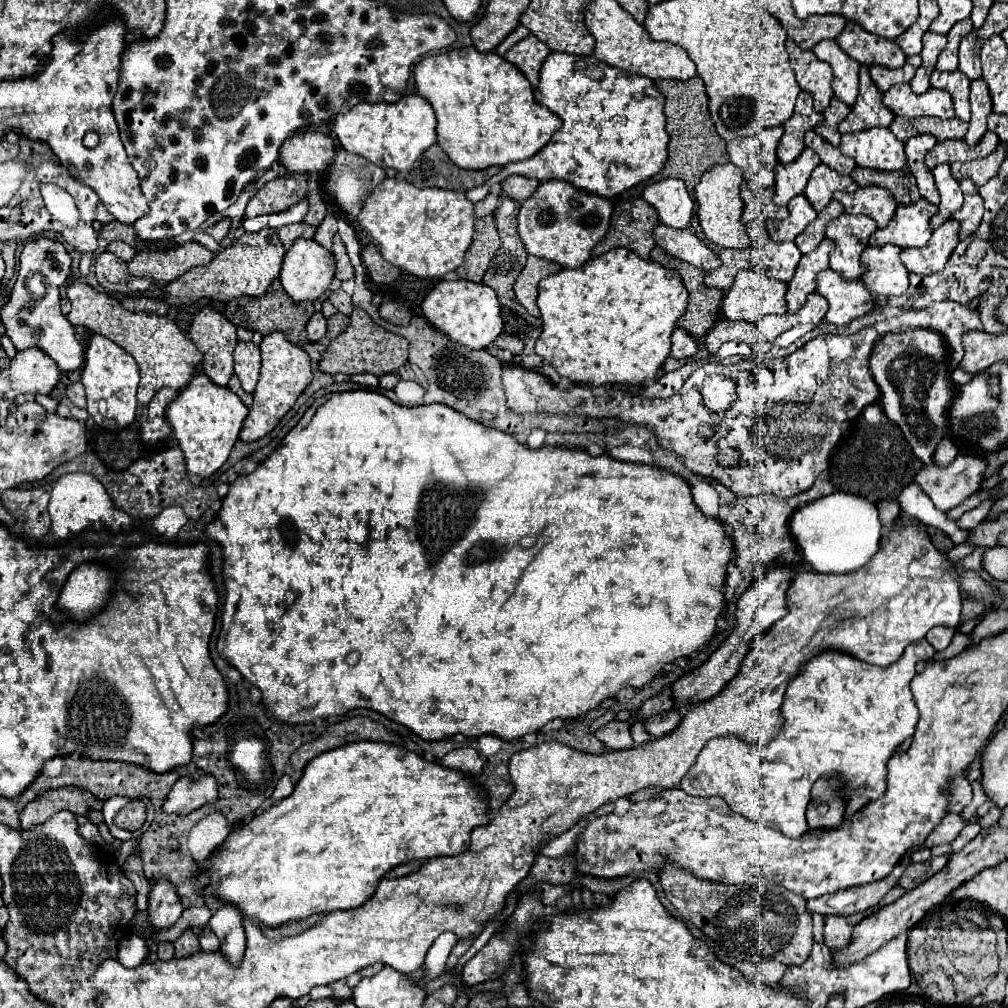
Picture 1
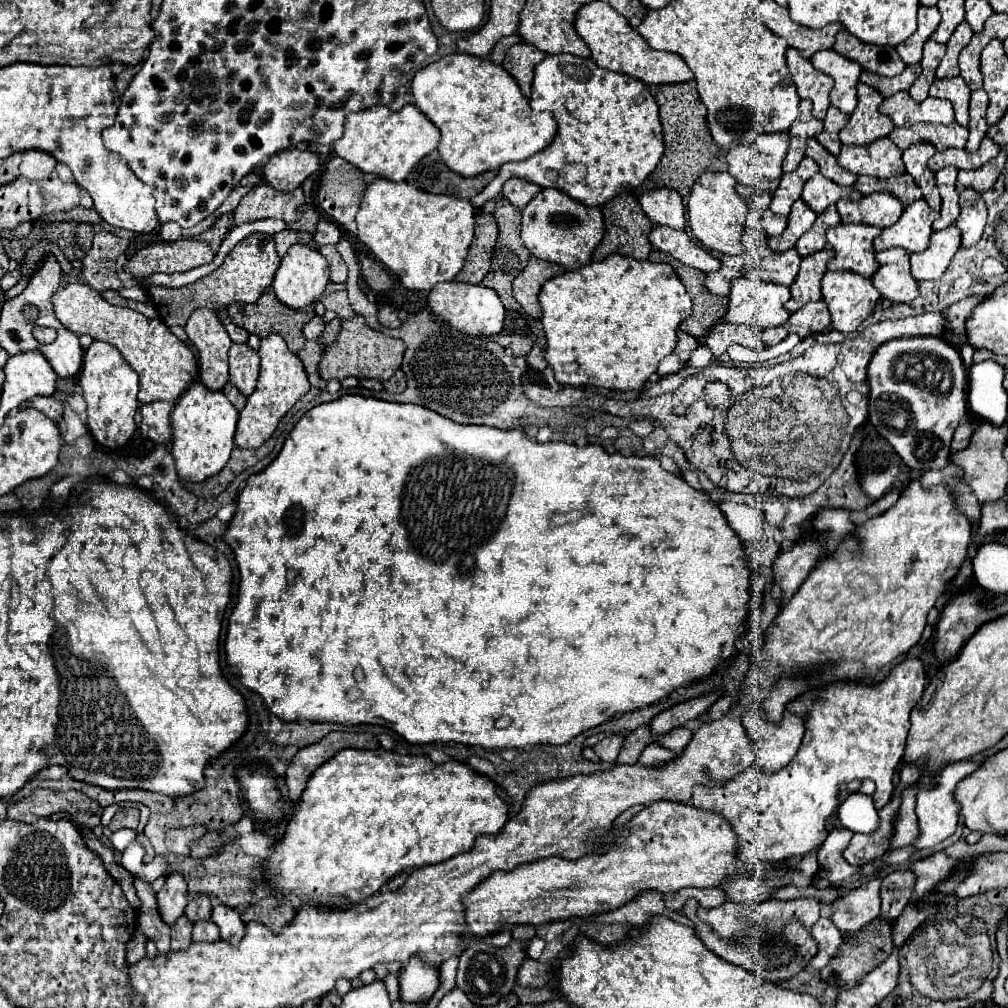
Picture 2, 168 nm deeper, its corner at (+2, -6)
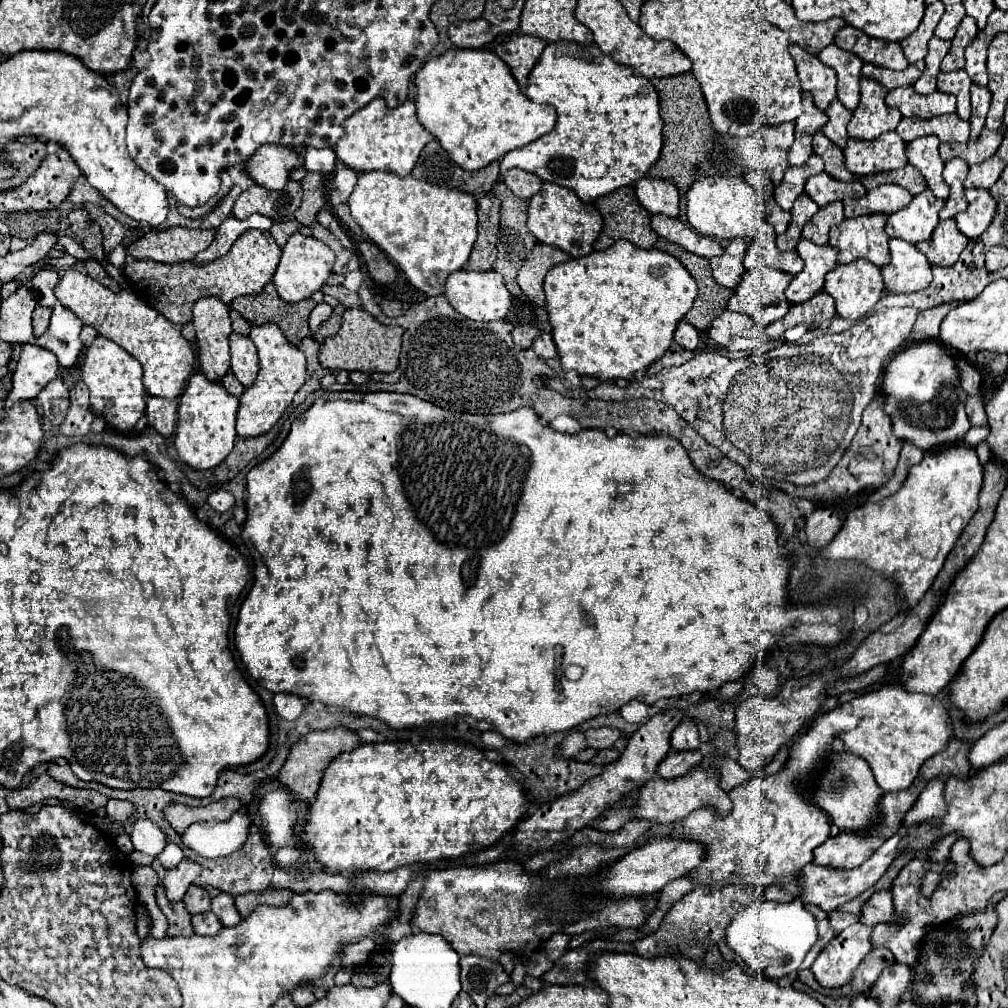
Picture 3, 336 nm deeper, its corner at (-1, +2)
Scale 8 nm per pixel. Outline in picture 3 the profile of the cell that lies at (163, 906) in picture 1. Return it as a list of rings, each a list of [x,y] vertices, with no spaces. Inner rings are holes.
[[[183,858],[175,868],[169,868],[163,884],[167,890],[167,898],[171,902],[177,902],[183,898],[183,894],[187,892],[189,884],[193,884],[201,874],[201,866],[189,858]]]

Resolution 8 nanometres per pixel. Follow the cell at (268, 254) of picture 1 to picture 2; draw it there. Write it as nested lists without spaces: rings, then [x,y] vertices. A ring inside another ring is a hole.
[[[250,234],[224,258],[222,266],[216,268],[212,274],[196,280],[194,284],[182,286],[182,288],[150,286],[148,292],[166,326],[170,326],[170,328],[184,326],[184,322],[190,318],[190,314],[200,306],[220,310],[232,302],[254,304],[260,298],[260,294],[272,284],[272,278],[274,278],[278,266],[280,266],[280,256],[274,248],[274,238],[266,236],[266,234]]]

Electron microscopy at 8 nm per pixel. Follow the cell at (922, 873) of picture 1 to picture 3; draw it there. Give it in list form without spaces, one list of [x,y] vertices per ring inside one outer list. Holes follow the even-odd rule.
[[[861,922],[837,934],[811,966],[815,980],[823,988],[841,988],[849,984],[853,970],[871,952],[869,934],[871,926],[865,926]]]

